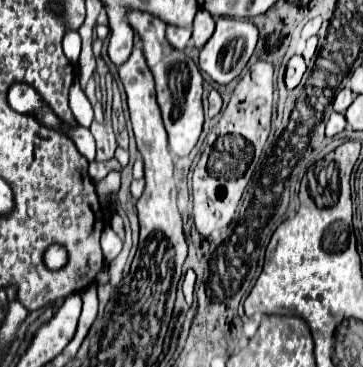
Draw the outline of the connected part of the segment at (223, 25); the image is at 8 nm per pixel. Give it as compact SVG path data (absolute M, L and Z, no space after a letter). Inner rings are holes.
M219 18L217 28L209 42L201 48L199 54L199 68L205 72L213 82L217 84L229 84L233 78L241 74L245 64L249 62L253 50L257 44L257 26L251 24L249 20L235 20L235 18ZM243 42L245 42L245 52L243 52Z

